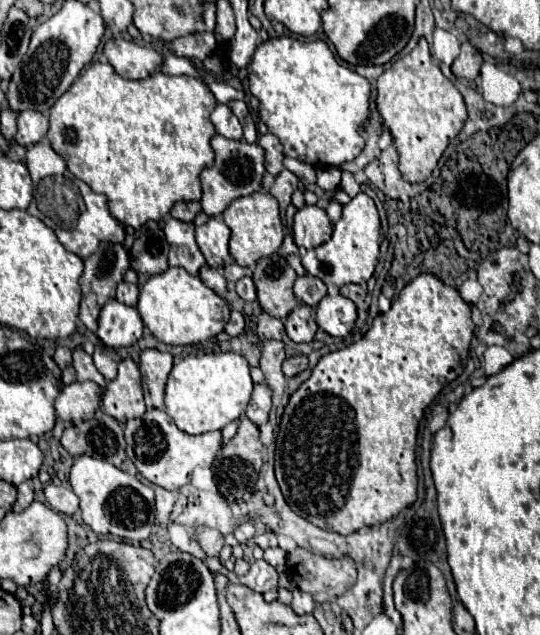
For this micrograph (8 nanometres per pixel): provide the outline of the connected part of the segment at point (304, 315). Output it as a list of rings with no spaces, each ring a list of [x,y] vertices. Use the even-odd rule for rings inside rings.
[[[300,303],[284,321],[286,333],[296,343],[308,343],[314,339],[314,333],[318,329],[316,325],[316,311],[314,307],[308,307]]]

